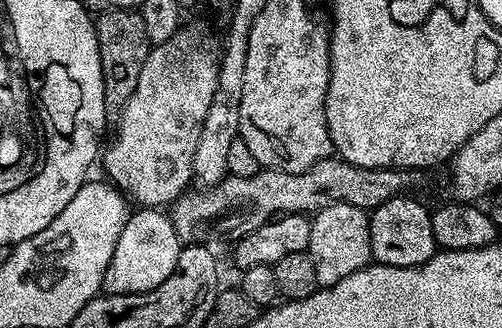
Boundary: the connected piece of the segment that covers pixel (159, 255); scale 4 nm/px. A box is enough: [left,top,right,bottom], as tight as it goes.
[102,207,181,296]

